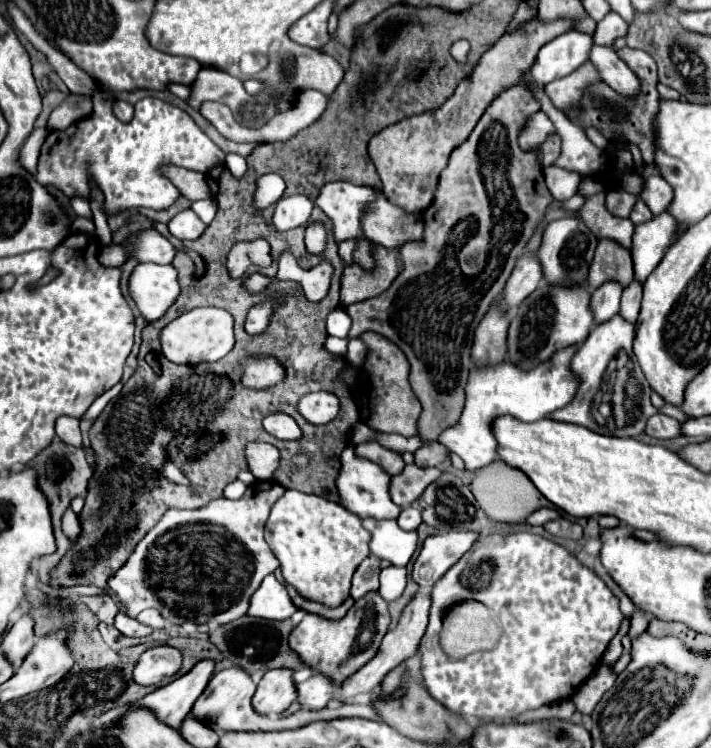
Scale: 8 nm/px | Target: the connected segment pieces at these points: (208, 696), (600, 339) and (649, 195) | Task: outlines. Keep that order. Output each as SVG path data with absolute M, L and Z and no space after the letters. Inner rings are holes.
M240 669L220 671L210 679L210 683L206 685L206 691L196 699L190 715L194 719L206 723L208 727L214 727L214 731L286 731L286 729L302 727L310 721L320 719L320 715L314 715L314 711L306 711L306 707L300 709L298 713L288 715L286 719L258 715L252 707L252 697L254 697L255 691L256 685L248 677L248 673L244 673ZM226 687L228 687L228 691L226 691Z
M614 315L614 319L606 321L606 323L600 323L596 325L588 339L580 345L578 353L574 355L572 359L572 371L576 375L580 375L582 383L580 383L580 389L574 397L574 401L558 411L554 411L550 415L550 419L556 419L556 421L564 421L564 423L574 423L574 425L582 425L582 427L588 427L600 435L610 435L610 437L638 437L644 433L646 429L646 421L658 411L652 401L650 401L650 393L652 393L652 387L646 383L646 377L638 365L638 359L632 351L632 341L634 341L634 325L632 323L626 323L620 319L622 315Z
M658 175L646 177L640 199L650 207L650 211L654 215L658 215L658 213L666 211L668 203L672 201L672 187Z

